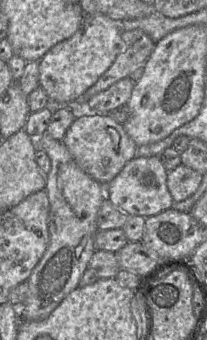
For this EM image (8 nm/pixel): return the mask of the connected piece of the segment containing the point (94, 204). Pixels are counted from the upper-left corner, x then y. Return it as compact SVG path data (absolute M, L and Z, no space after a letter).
M45 133L35 138L35 147L36 151L45 151L51 161L45 187L49 199L49 244L27 280L28 296L18 307L21 321L44 320L70 292L79 287L95 252L98 212L106 198L105 187L76 164L62 141Z

